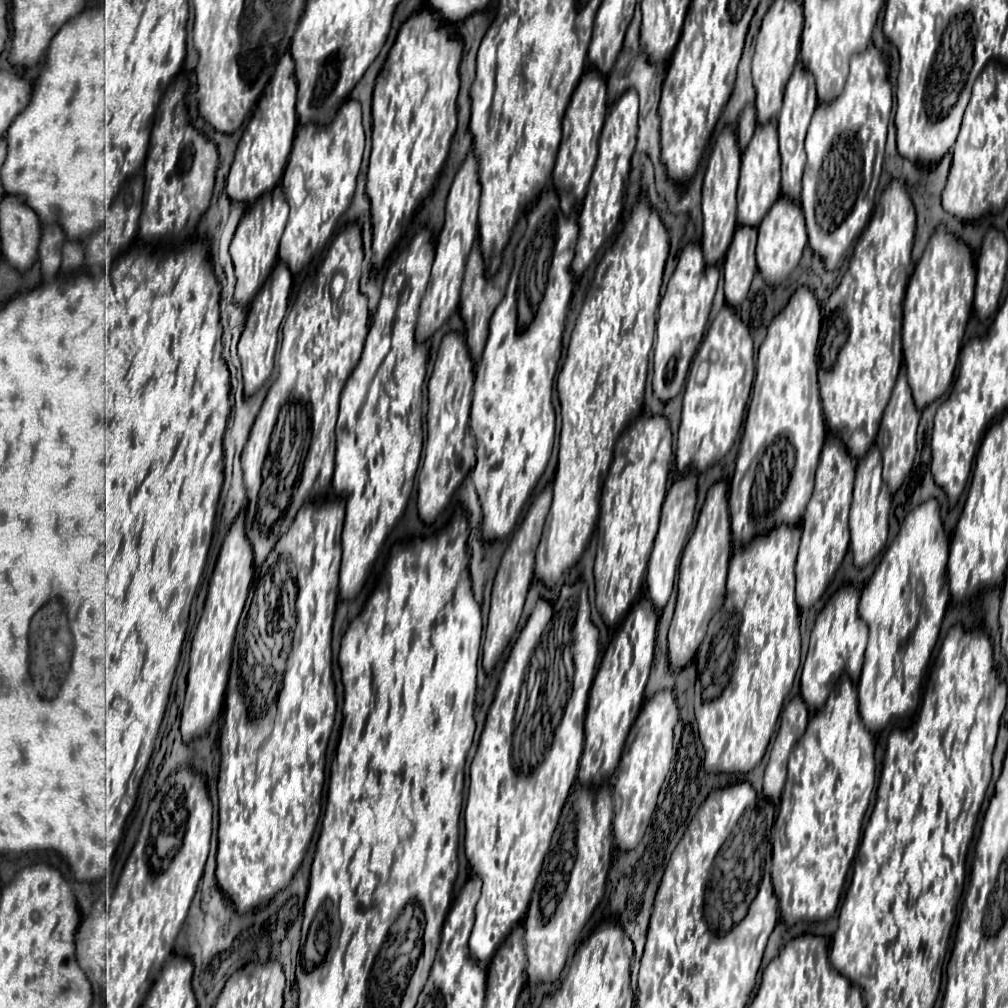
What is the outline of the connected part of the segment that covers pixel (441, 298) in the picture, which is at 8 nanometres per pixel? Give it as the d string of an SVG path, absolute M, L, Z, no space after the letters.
M469 152L467 158L463 160L461 168L457 170L449 196L447 196L445 224L443 224L443 230L437 240L431 280L429 280L425 296L421 300L421 310L419 310L419 320L417 320L417 340L419 342L425 342L437 328L441 328L441 324L459 306L459 288L461 288L461 280L463 280L465 260L467 260L473 240L477 238L479 194L481 194L481 186L479 186L479 176L477 176L477 156L473 152Z

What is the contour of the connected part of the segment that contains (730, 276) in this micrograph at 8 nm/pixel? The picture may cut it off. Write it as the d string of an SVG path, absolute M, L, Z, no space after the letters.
M739 226L723 260L723 276L725 276L723 290L725 290L725 302L729 306L737 308L747 296L749 284L757 270L755 240L757 240L757 228Z

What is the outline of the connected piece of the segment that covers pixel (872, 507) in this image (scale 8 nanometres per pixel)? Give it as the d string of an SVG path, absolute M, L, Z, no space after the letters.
M871 446L869 452L857 464L853 504L851 504L851 514L849 514L851 552L853 552L853 562L857 568L871 562L883 550L883 546L887 542L889 502L891 502L891 494L885 488L885 482L881 478L881 452L877 450L877 446Z

